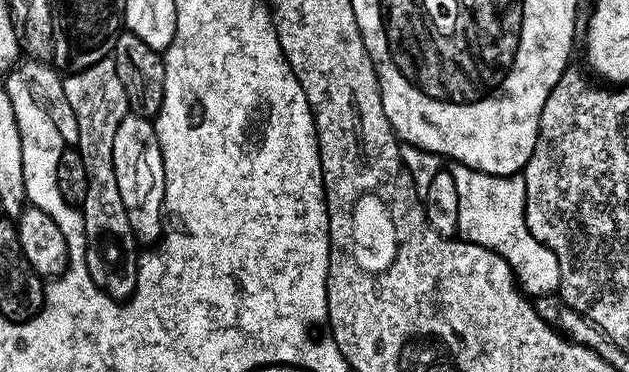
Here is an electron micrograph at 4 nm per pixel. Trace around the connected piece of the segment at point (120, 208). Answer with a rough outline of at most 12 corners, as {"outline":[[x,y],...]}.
{"outline":[[111,57],[64,77],[86,163],[82,265],[116,302],[136,248],[114,175],[129,116]]}

